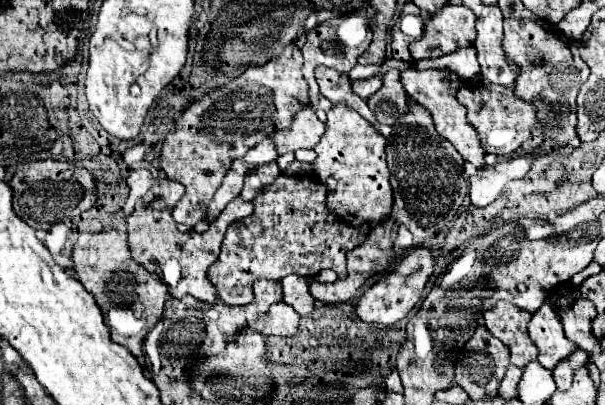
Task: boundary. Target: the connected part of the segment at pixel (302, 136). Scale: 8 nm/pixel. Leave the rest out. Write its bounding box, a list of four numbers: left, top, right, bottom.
[272,107,324,155]

